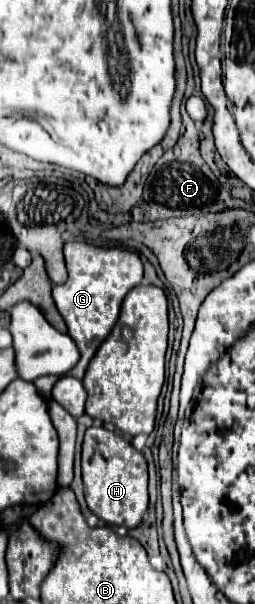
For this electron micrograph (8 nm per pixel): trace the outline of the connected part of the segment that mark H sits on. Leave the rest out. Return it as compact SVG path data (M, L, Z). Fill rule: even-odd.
M88 428L82 442L82 480L88 508L106 524L136 528L148 508L148 470L144 456L128 438L104 428Z

